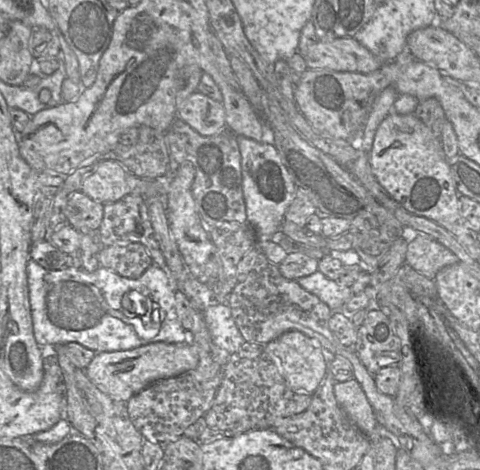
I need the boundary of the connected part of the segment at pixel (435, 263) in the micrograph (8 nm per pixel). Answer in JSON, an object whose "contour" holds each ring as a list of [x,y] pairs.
{"contour":[[[418,234],[408,243],[405,260],[414,270],[432,280],[442,268],[460,262],[448,248],[426,234]]]}

